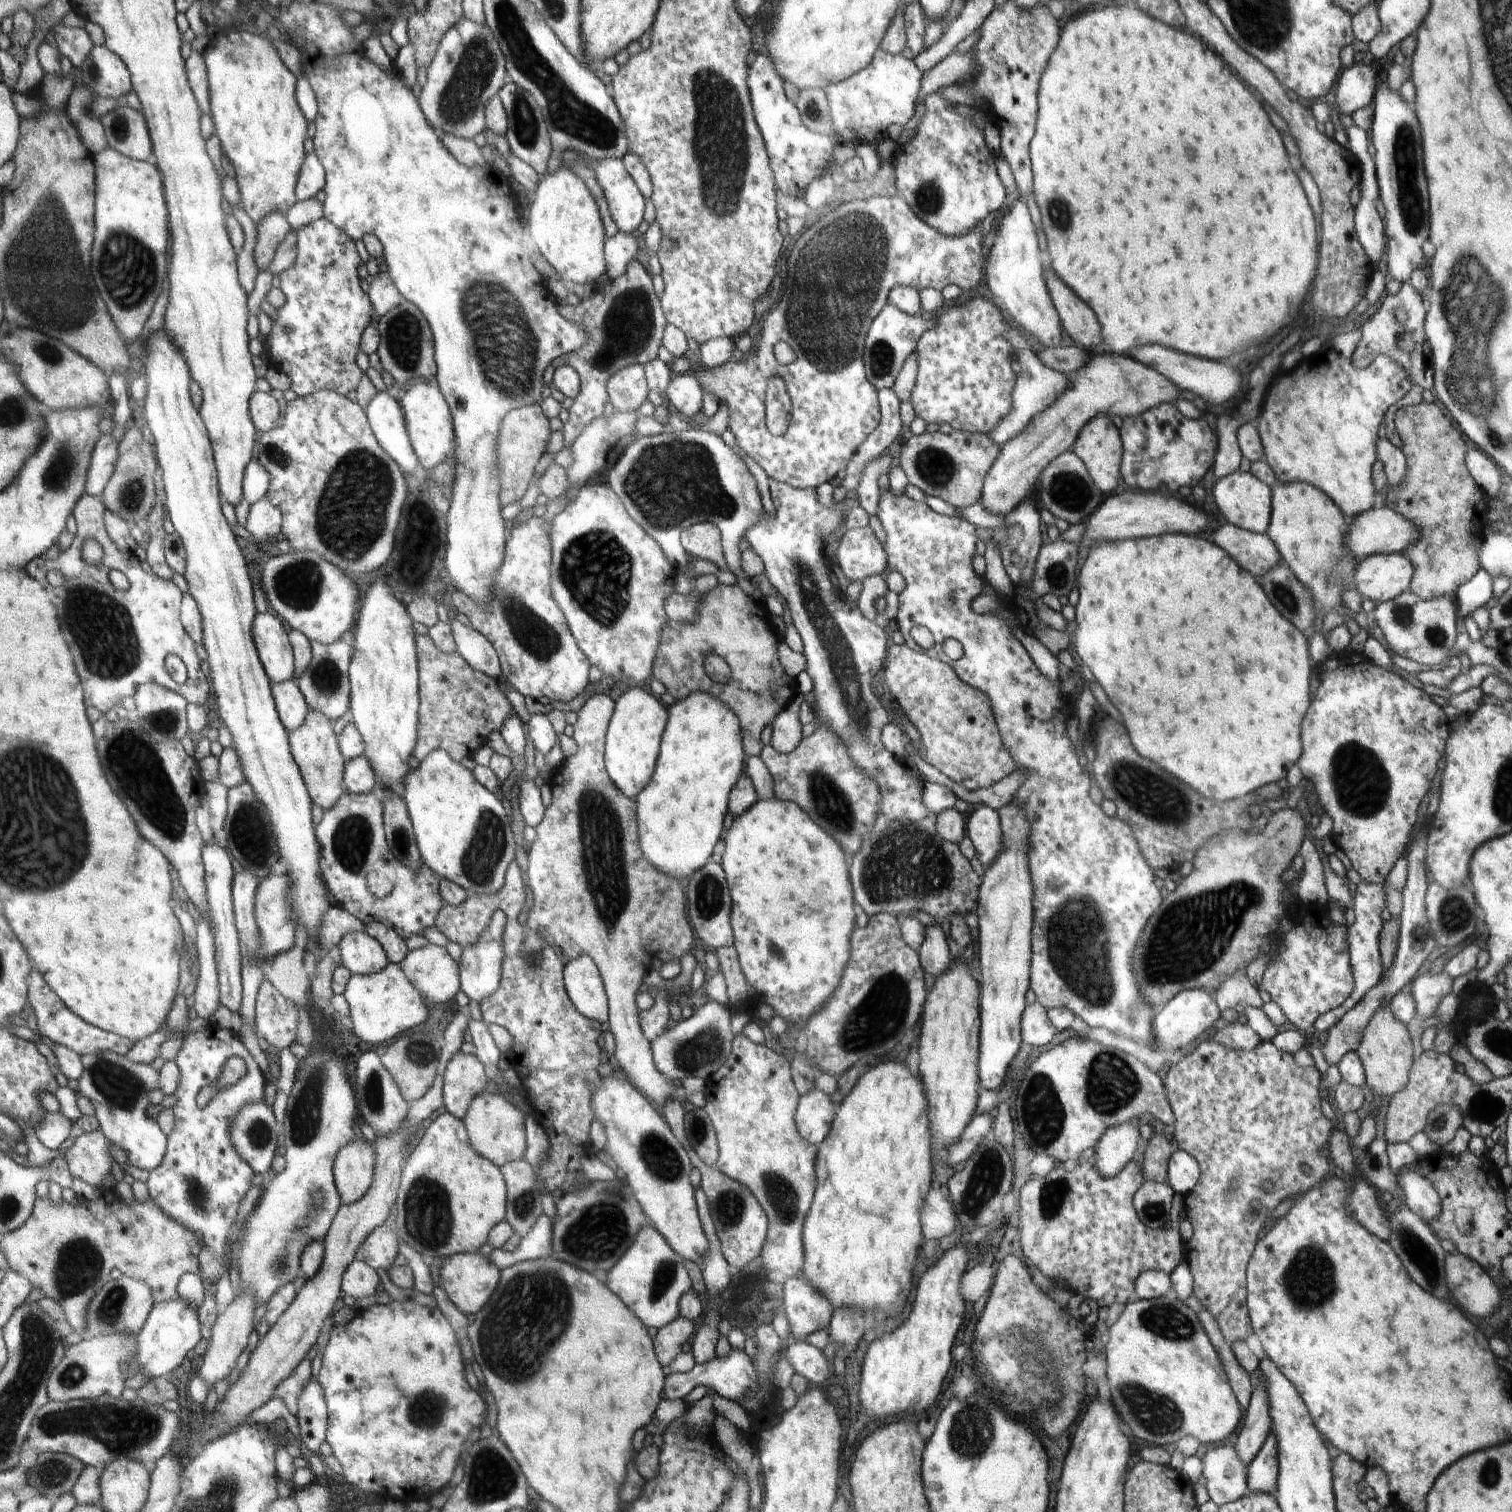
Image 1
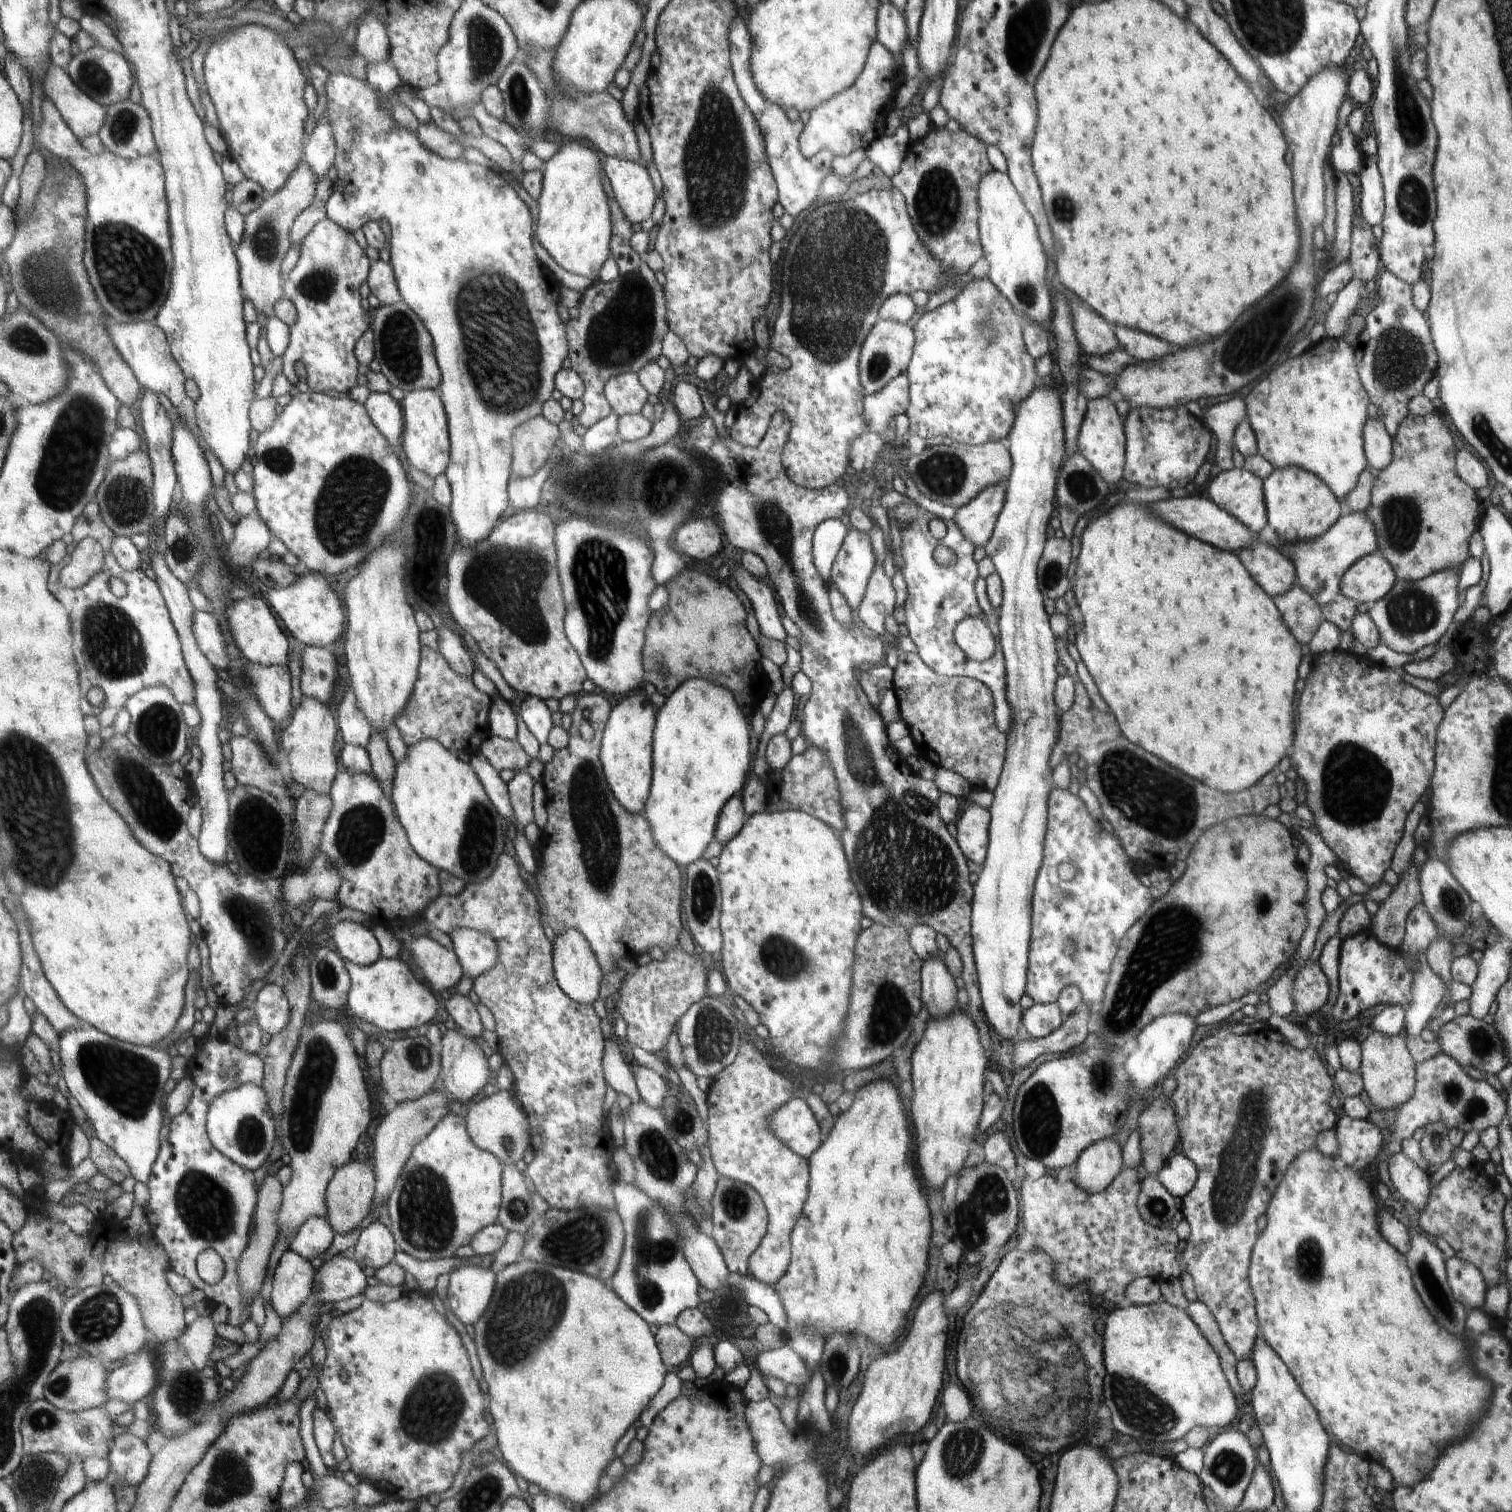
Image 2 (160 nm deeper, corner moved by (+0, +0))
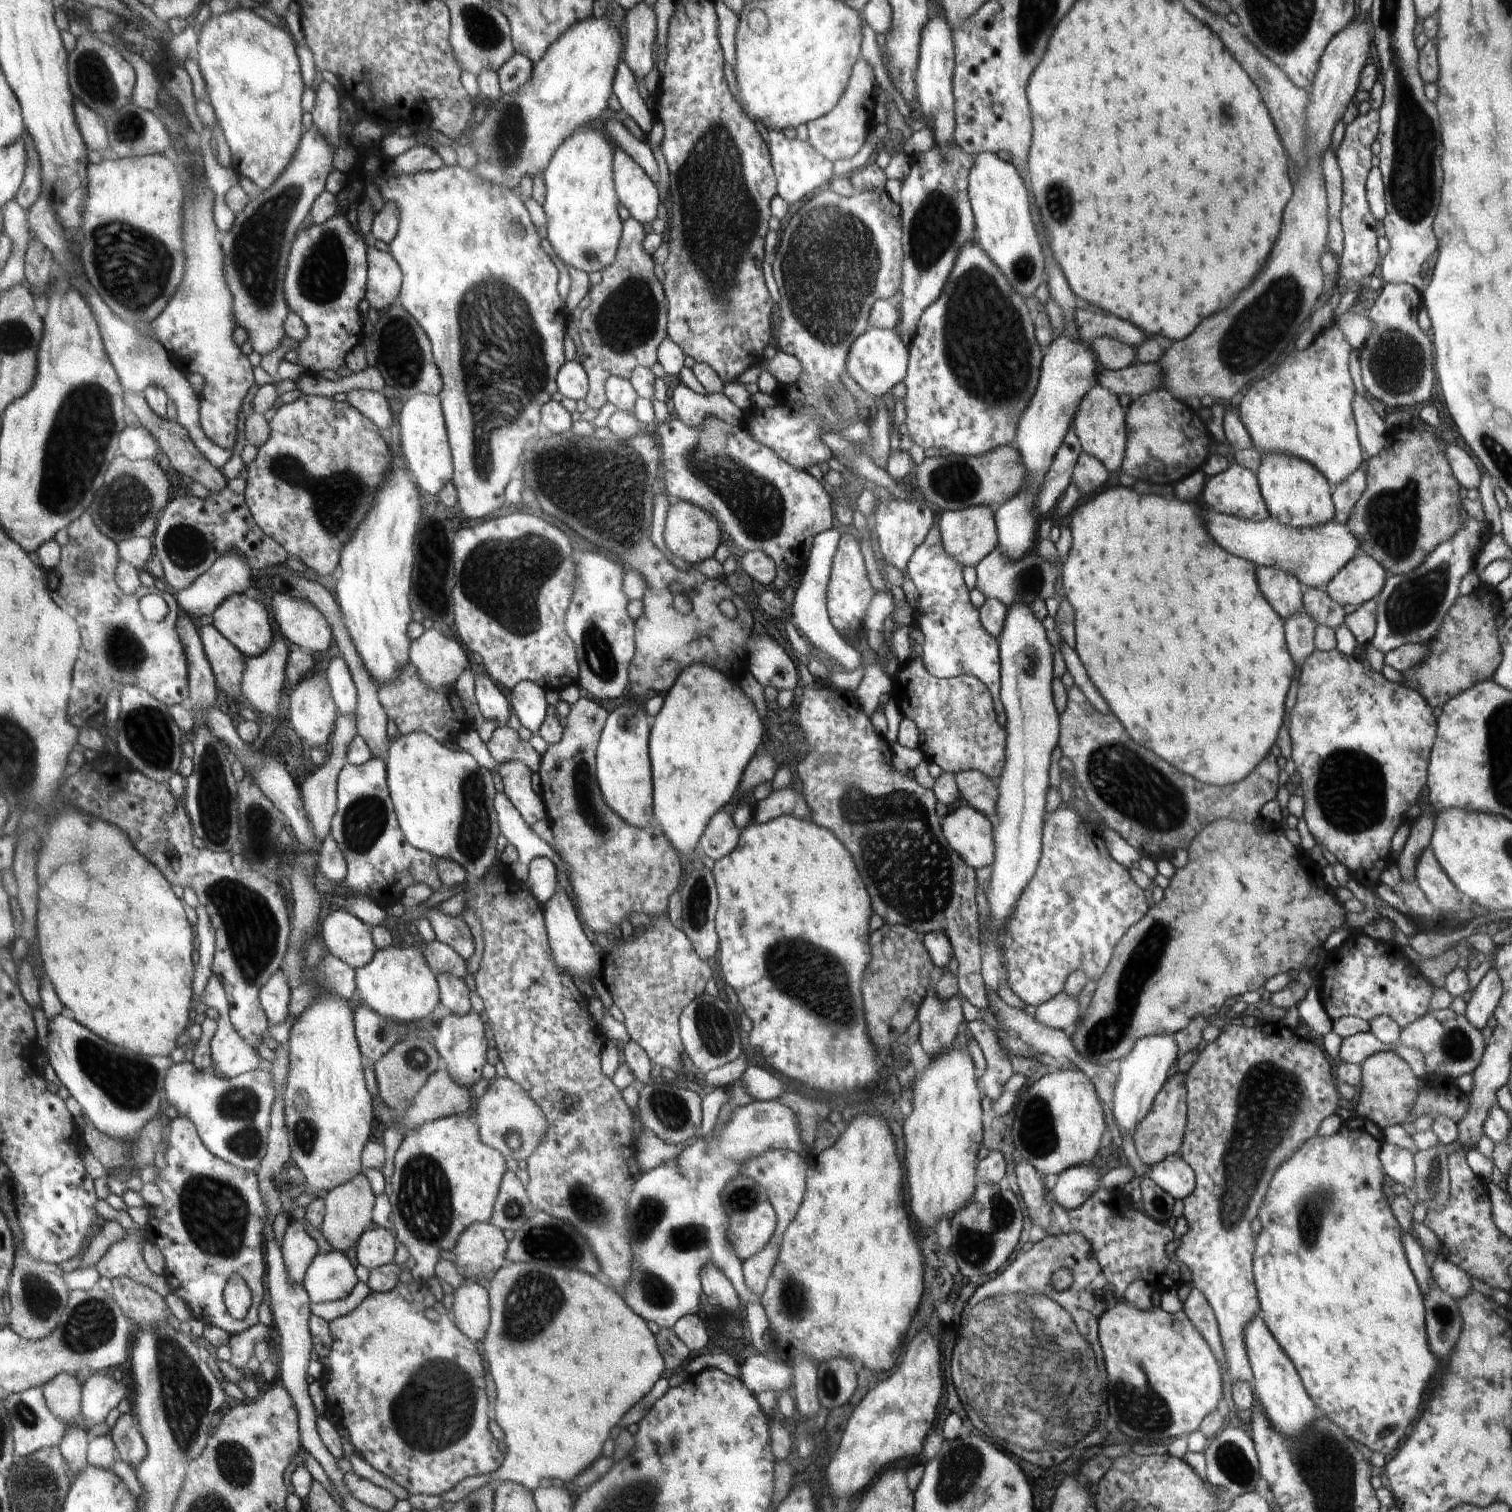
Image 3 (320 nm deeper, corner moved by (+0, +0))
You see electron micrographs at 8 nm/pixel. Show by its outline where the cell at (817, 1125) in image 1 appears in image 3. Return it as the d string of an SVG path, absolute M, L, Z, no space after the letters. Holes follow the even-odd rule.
M777 1099L756 1100L750 1102L748 1106L738 1106L738 1110L734 1110L734 1114L722 1124L722 1130L712 1139L694 1138L687 1143L686 1148L678 1154L675 1161L641 1174L626 1204L633 1262L630 1262L630 1280L622 1290L622 1294L628 1306L646 1322L654 1322L660 1329L672 1329L686 1315L698 1315L700 1294L702 1294L700 1276L706 1264L714 1264L722 1270L742 1303L760 1302L760 1298L754 1292L750 1292L750 1288L746 1286L745 1278L742 1278L742 1262L734 1246L728 1242L728 1216L722 1208L720 1194L734 1176L740 1175L740 1164L744 1166L750 1158L760 1156L764 1150L771 1149L796 1152L803 1159L808 1156L802 1144L798 1114Z

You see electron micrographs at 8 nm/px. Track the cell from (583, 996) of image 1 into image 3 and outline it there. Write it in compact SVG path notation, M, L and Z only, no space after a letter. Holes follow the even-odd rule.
M559 888L554 892L554 896L546 902L544 910L544 920L546 925L546 932L550 943L550 952L554 962L558 964L558 968L566 974L578 976L578 978L592 978L594 974L598 974L600 966L598 966L598 954L594 952L590 940L586 938L576 908L568 896L566 890Z

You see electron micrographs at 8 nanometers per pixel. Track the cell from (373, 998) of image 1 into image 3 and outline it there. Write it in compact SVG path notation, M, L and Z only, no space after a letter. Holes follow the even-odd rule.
M416 944L408 949L394 946L378 951L369 965L355 969L355 986L360 1004L372 1008L382 1018L406 1022L406 1026L427 1020L426 1016L438 1004L437 976L426 964L425 956Z

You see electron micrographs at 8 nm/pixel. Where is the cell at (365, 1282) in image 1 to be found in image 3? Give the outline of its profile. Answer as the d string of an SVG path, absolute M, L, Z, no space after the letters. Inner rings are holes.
M332 1249L315 1256L306 1270L303 1287L310 1300L318 1304L347 1298L358 1282L355 1266L346 1254Z

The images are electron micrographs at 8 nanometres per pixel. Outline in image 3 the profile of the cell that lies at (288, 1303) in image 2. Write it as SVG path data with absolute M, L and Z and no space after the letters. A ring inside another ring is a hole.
M304 1217L302 1219L304 1222L293 1219L288 1223L284 1240L282 1240L286 1274L288 1274L290 1282L300 1284L300 1286L303 1286L308 1266L318 1254L318 1244L304 1228L307 1225L306 1219Z

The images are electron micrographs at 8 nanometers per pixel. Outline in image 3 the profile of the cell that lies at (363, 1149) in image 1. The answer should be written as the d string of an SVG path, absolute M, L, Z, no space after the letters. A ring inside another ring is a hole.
M358 1174L350 1182L328 1191L328 1194L322 1197L322 1202L324 1202L324 1219L320 1231L333 1250L345 1254L347 1250L357 1244L357 1241L361 1238L360 1234L372 1226L374 1194L370 1190L370 1184L368 1184L364 1174Z

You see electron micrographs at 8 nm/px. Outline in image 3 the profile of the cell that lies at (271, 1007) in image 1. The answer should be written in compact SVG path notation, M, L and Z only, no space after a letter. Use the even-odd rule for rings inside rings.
M280 970L266 982L265 986L262 986L260 992L261 1007L264 1008L270 1025L280 1025L289 1017L291 989L286 984L286 976Z

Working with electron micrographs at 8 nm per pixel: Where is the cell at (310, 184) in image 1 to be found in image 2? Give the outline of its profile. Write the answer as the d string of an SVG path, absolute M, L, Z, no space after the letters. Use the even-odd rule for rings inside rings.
M322 114L312 134L307 138L305 149L305 162L312 168L314 176L321 182L322 176L326 176L330 167L334 165L334 156L336 153L336 140L334 140L334 132L332 126L326 118L326 114Z

